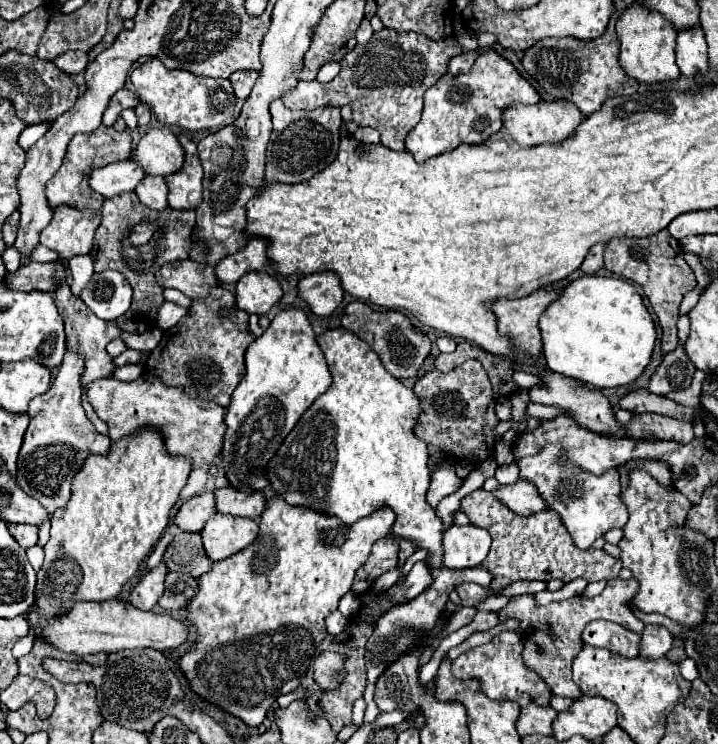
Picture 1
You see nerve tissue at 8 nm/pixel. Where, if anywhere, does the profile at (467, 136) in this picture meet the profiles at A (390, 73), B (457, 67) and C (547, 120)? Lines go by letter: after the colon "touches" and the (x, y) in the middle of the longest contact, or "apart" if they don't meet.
A: touches (421, 111)
B: touches (466, 72)
C: touches (512, 104)

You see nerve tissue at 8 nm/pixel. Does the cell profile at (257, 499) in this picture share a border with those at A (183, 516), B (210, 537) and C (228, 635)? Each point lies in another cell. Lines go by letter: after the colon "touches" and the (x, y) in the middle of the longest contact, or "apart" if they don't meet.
A: touches (214, 502)
B: touches (237, 515)
C: touches (264, 510)

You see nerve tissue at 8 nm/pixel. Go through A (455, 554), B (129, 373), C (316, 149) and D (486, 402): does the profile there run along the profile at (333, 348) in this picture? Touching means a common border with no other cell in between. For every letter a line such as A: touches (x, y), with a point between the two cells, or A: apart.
A: touches (443, 548)
B: apart
C: apart
D: touches (418, 416)

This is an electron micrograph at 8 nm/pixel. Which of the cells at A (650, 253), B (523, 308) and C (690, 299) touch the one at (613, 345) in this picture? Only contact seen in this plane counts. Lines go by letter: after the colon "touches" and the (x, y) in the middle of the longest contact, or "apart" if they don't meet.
A: touches (623, 277)
B: touches (538, 322)
C: apart

